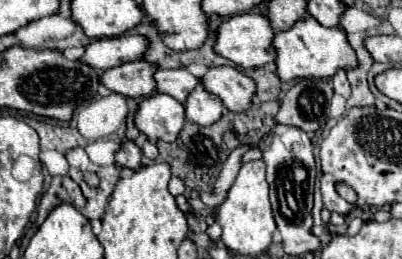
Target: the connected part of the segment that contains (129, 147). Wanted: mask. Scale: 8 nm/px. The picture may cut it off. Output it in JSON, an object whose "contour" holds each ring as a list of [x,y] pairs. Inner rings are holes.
{"contour":[[[124,140],[116,152],[116,164],[122,168],[138,168],[142,164],[142,156],[142,150],[132,140]]]}

